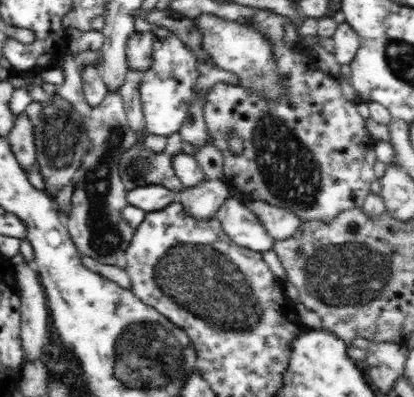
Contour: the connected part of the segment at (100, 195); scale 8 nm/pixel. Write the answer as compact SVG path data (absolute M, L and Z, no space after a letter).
M83 52L73 58L67 53L62 61L65 82L57 87L56 96L73 103L80 116L90 147L82 156L81 164L76 168L72 182L74 192L71 198L72 208L65 224L71 238L82 256L92 258L99 264L126 265L126 252L133 236L133 226L121 218L121 211L128 205L127 189L121 178L119 162L123 161L124 149L136 144L136 136L130 131L122 98L119 93L107 93L105 100L95 108L89 106L82 90L80 68L93 63L93 52Z

